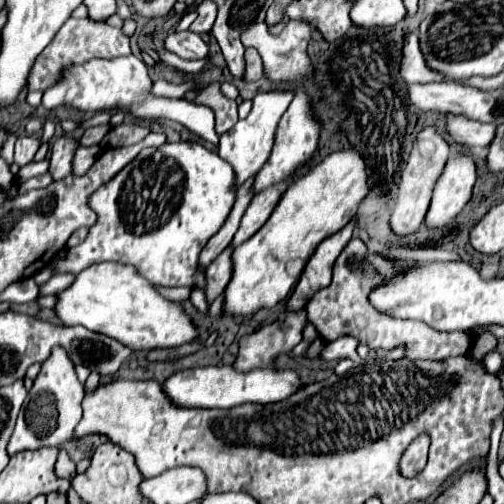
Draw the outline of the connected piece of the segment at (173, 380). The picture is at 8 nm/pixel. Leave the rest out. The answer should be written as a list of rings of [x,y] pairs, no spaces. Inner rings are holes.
[[[214,365],[214,367],[196,367],[196,369],[182,369],[172,373],[164,383],[162,389],[170,401],[178,407],[218,407],[230,409],[242,403],[276,403],[290,397],[298,387],[300,379],[290,369],[254,369],[248,373],[238,373],[232,365]]]

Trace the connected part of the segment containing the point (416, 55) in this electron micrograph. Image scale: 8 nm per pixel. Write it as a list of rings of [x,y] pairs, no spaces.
[[[406,33],[402,43],[402,61],[400,61],[400,77],[406,83],[430,83],[430,81],[444,81],[440,73],[432,73],[428,65],[424,65],[424,57],[418,47],[418,35]]]

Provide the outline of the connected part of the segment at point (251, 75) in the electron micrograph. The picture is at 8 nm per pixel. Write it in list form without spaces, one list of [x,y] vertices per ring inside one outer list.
[[[254,47],[246,49],[246,69],[244,69],[244,81],[258,81],[262,77],[262,61]]]

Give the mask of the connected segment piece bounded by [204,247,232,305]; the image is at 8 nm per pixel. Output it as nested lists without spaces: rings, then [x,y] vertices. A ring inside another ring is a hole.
[[[232,247],[224,249],[224,251],[216,257],[216,261],[212,261],[212,265],[206,269],[204,295],[206,295],[208,305],[212,305],[212,301],[214,301],[218,295],[222,295],[224,287],[226,287],[228,281],[230,281],[230,273],[232,273],[230,255],[232,255]]]

